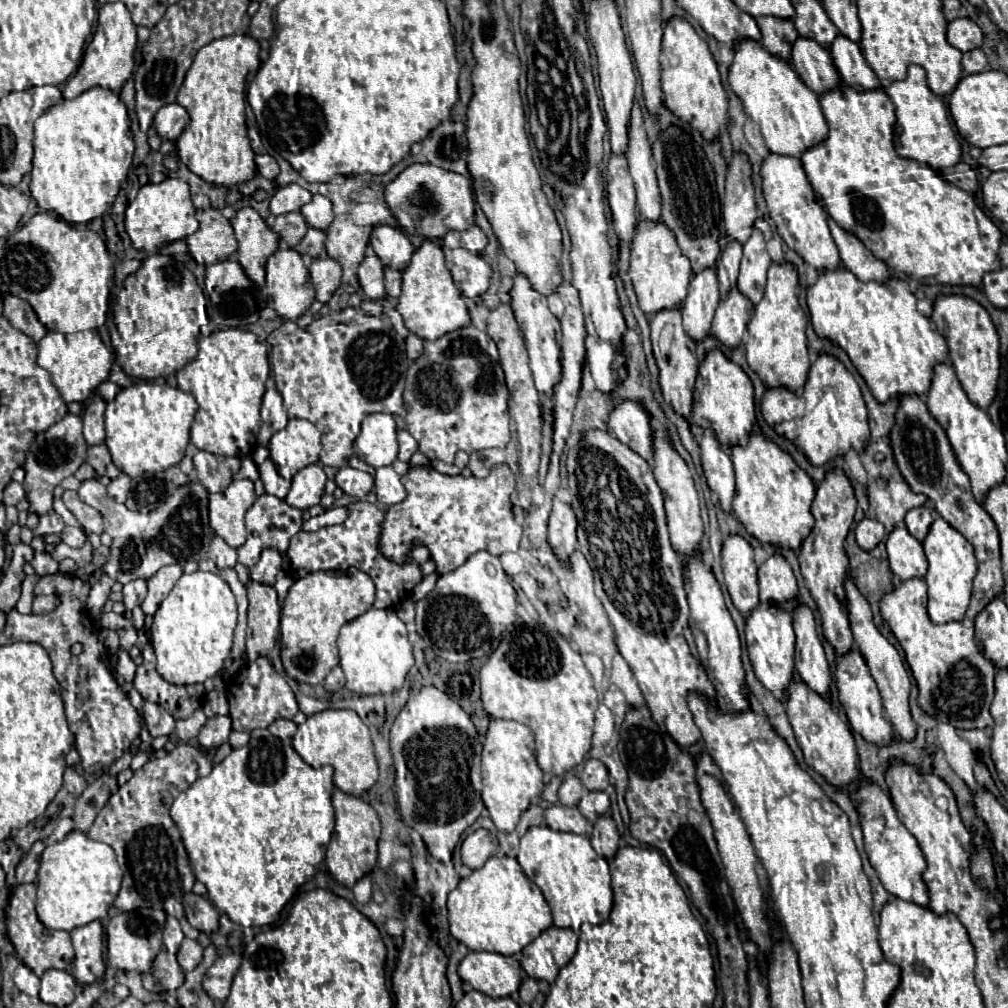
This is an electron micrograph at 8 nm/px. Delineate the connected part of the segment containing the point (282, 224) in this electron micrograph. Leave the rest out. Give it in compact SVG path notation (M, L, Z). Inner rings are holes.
M284 213L284 215L278 215L272 219L272 229L276 233L280 233L288 245L294 247L304 237L308 225L300 213Z

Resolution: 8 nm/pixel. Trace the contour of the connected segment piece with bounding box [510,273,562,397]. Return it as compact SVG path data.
M516 273L514 275L514 285L510 289L510 297L512 297L512 311L514 311L514 317L518 321L518 327L524 335L524 343L526 343L526 349L528 349L528 355L530 355L530 369L532 369L532 375L534 375L534 381L536 381L536 389L540 393L546 393L548 397L554 395L554 385L560 381L560 373L562 373L562 367L560 367L560 347L558 347L558 337L556 333L560 331L560 321L550 313L548 309L548 303L546 303L546 297L538 291L532 289L528 277L524 277L522 273Z

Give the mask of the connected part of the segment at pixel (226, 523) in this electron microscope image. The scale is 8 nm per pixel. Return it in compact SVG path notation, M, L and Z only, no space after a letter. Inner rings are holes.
M234 479L224 493L210 495L210 527L234 549L246 541L244 515L254 501L256 493L250 479Z

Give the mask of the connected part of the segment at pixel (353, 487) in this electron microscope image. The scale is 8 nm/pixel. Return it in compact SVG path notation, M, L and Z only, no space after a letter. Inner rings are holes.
M342 467L342 469L336 473L334 481L336 481L336 485L338 485L344 493L348 493L348 495L352 495L352 497L358 497L358 499L362 499L362 497L364 497L366 493L370 493L372 487L374 487L374 477L372 477L370 473L360 471L360 469L352 469L352 467Z

